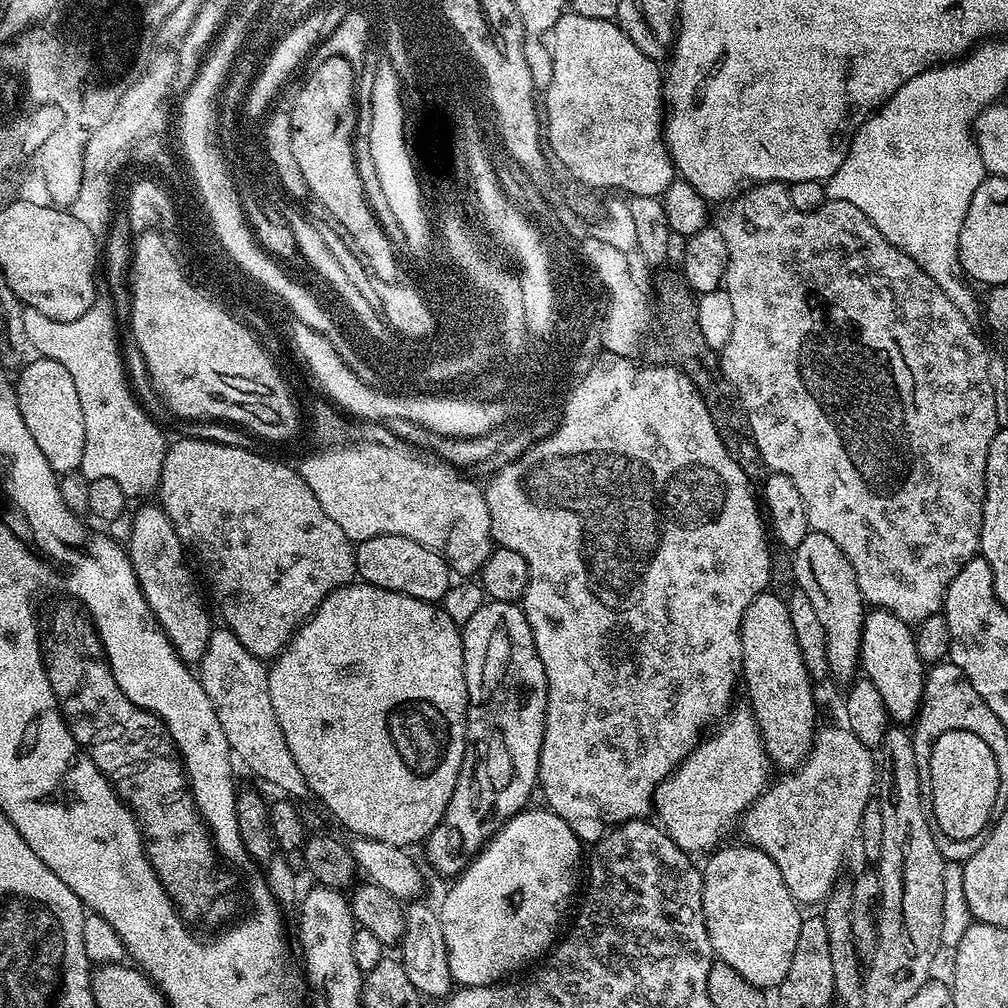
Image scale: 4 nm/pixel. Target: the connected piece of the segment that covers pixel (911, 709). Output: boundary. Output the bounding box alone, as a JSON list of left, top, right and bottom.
[859,610,926,721]

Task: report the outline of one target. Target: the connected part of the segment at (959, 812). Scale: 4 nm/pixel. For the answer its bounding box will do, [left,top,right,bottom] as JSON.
[926,730,1000,842]

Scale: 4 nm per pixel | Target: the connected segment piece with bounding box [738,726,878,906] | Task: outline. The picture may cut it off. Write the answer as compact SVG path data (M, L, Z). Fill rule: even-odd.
M847 726L840 728L821 727L816 733L816 740L803 764L795 769L785 780L769 783L763 794L745 810L738 821L743 843L760 848L782 870L782 882L790 890L797 904L819 905L827 900L832 887L841 879L844 859L848 856L852 844L857 843L860 823L866 806L873 803L874 789L878 784L878 760L873 749L862 746L858 738Z

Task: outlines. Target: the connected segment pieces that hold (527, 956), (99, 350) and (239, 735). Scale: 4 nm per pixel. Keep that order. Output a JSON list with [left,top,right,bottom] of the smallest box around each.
[[438,806,582,988],[22,298,166,498],[198,626,308,798]]

